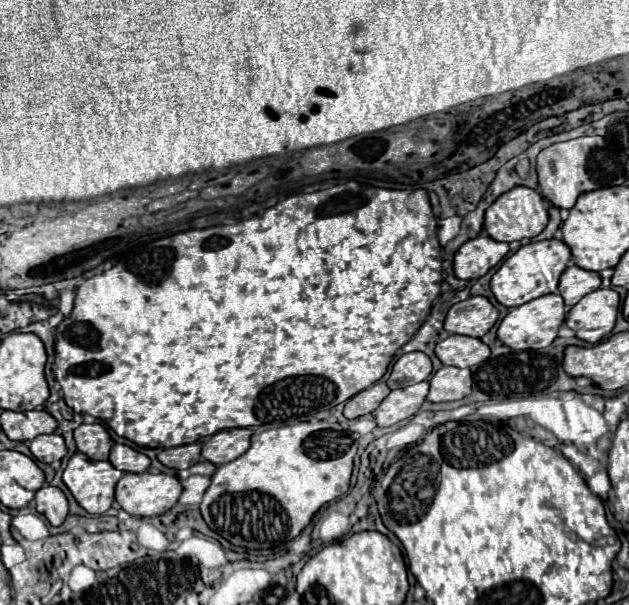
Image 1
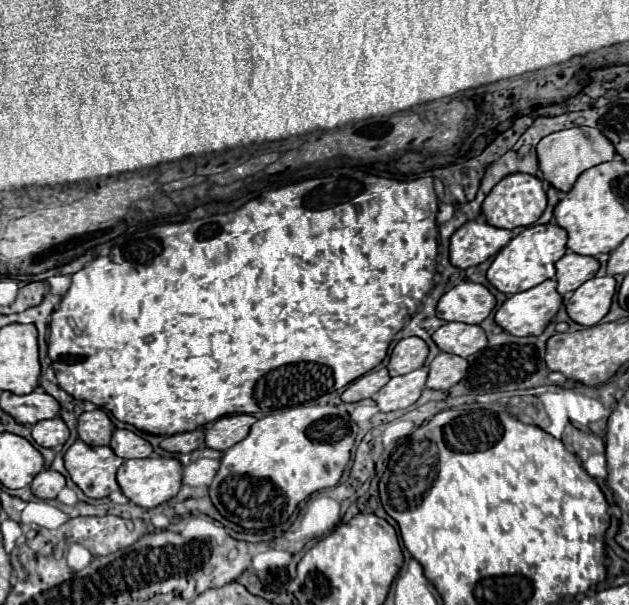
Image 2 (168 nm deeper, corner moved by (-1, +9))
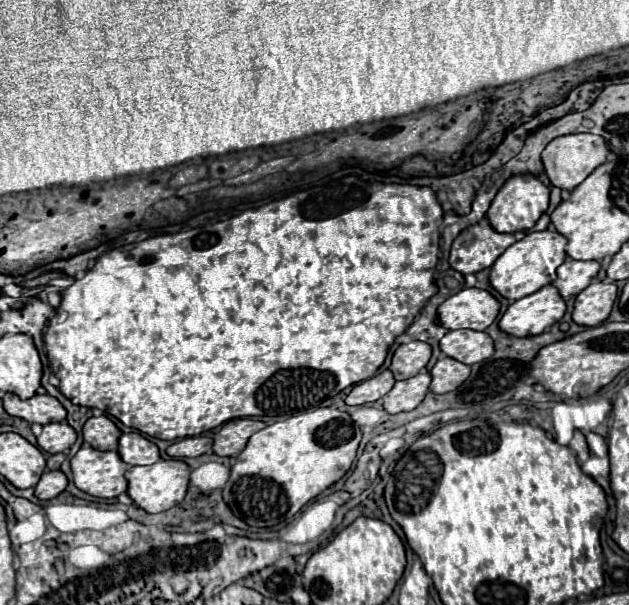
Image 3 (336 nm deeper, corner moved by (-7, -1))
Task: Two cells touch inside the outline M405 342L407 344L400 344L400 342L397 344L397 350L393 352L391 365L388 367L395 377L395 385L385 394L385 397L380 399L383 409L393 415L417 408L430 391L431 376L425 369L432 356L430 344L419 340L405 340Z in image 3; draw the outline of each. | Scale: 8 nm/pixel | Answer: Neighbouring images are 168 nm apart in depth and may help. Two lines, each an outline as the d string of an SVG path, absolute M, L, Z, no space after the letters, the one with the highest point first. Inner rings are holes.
M405 340L407 344L397 344L393 352L391 370L396 381L407 380L424 370L431 358L431 346L419 340Z
M424 369L419 374L407 380L395 381L395 385L385 397L380 399L383 409L389 414L399 414L413 410L421 404L430 391L431 376Z

